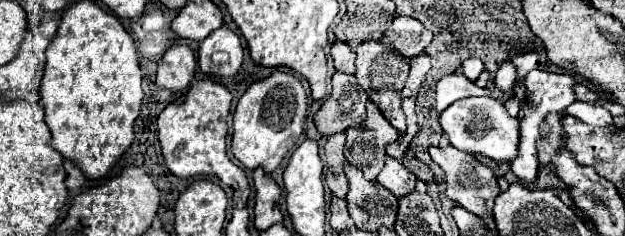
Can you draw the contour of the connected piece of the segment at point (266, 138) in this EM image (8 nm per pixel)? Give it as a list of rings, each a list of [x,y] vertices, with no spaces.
[[[273,71],[269,77],[255,81],[239,99],[233,113],[233,155],[247,167],[263,167],[273,173],[283,157],[293,149],[307,117],[307,91],[303,83],[287,71]]]

